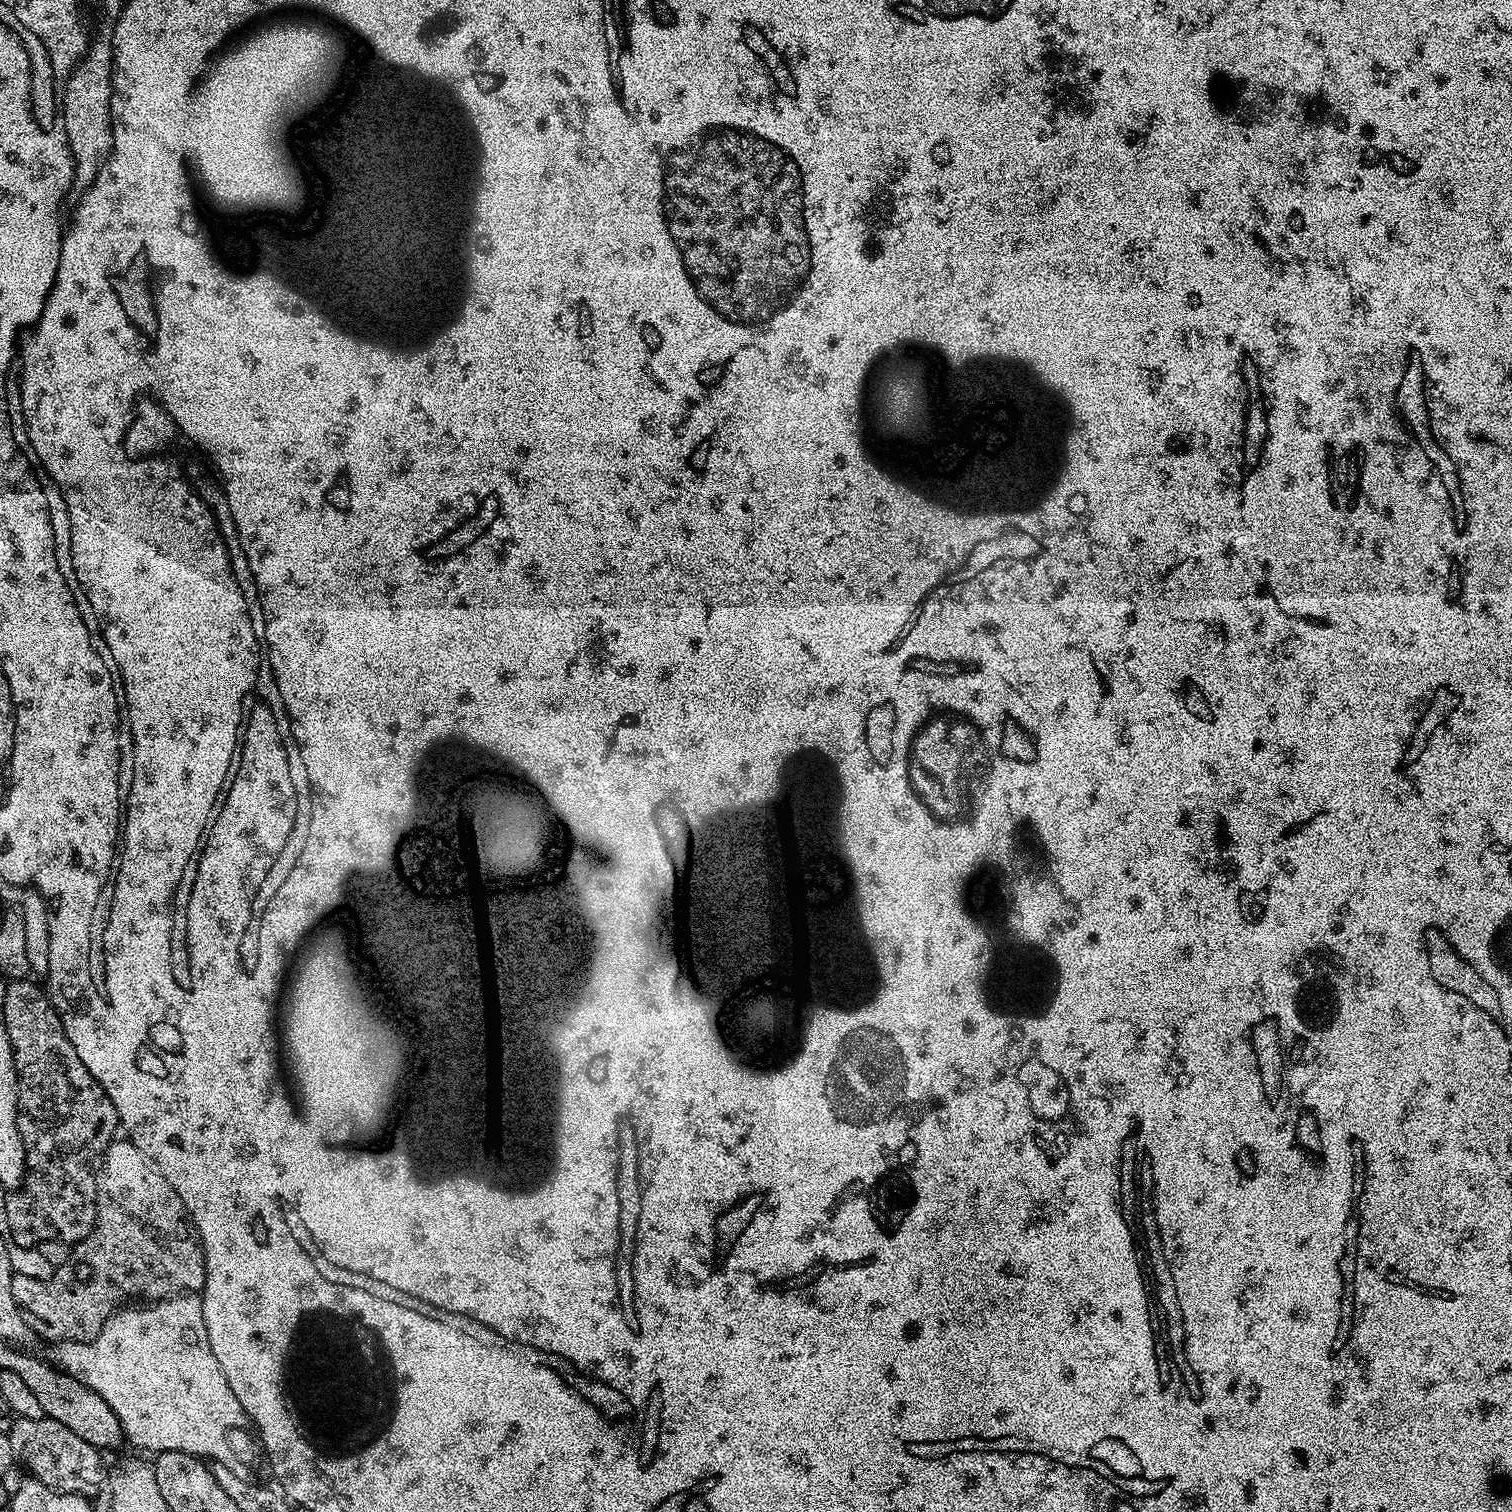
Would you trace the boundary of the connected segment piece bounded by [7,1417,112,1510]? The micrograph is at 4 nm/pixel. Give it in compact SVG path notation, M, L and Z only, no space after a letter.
M47 1418L13 1419L12 1429L7 1432L15 1459L29 1468L31 1479L50 1486L55 1492L69 1492L93 1501L100 1510L111 1506L112 1482L109 1469L104 1469L101 1449L90 1446L83 1438L78 1438L74 1430Z

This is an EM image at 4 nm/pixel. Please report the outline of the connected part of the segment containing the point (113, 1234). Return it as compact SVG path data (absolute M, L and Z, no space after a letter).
M113 1140L100 1161L100 1175L96 1178L96 1224L88 1237L74 1245L69 1260L60 1267L64 1272L80 1272L80 1268L92 1272L92 1256L96 1256L96 1272L108 1272L116 1288L120 1284L132 1284L136 1288L136 1292L124 1292L116 1300L120 1309L133 1302L196 1294L204 1287L204 1251L186 1222L181 1199L140 1159L139 1150L118 1140Z

